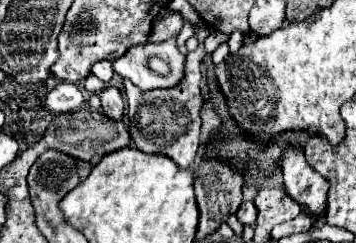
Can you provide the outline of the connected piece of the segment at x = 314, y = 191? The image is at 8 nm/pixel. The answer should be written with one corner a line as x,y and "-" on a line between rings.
286,146
280,158
286,192
304,206
308,214
322,216
326,210
328,182
318,176
306,162
300,146

